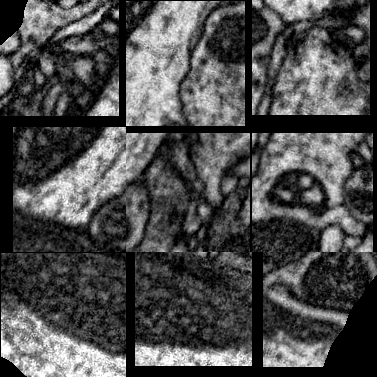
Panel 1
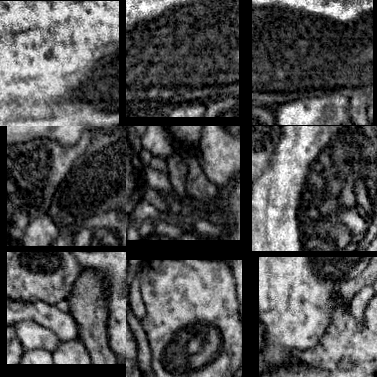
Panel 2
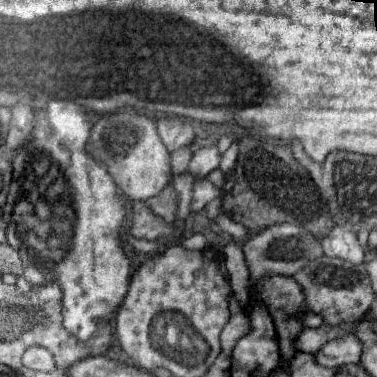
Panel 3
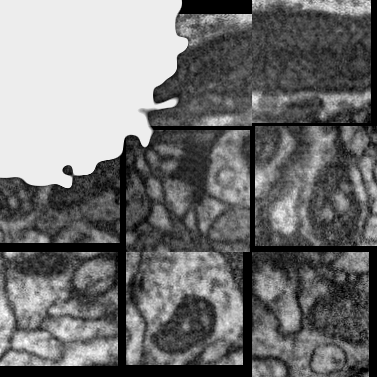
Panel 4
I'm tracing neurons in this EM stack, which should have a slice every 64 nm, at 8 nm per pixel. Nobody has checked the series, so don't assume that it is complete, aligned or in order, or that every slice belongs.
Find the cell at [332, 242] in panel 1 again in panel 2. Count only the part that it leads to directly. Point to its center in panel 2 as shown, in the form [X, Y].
[41, 233]

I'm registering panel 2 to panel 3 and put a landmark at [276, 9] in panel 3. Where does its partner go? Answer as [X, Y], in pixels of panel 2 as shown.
[92, 10]

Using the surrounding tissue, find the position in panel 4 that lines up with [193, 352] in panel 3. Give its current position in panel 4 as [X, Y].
[174, 340]

